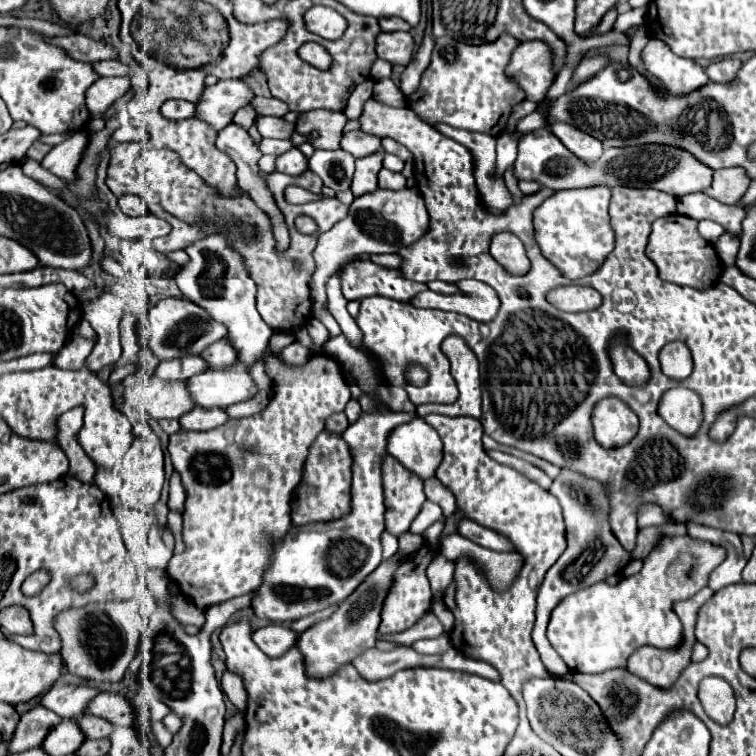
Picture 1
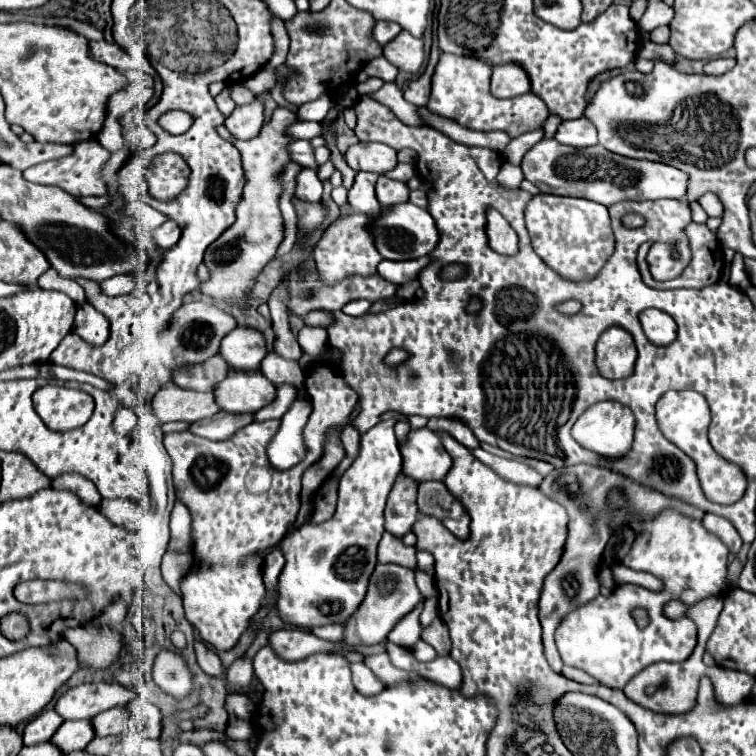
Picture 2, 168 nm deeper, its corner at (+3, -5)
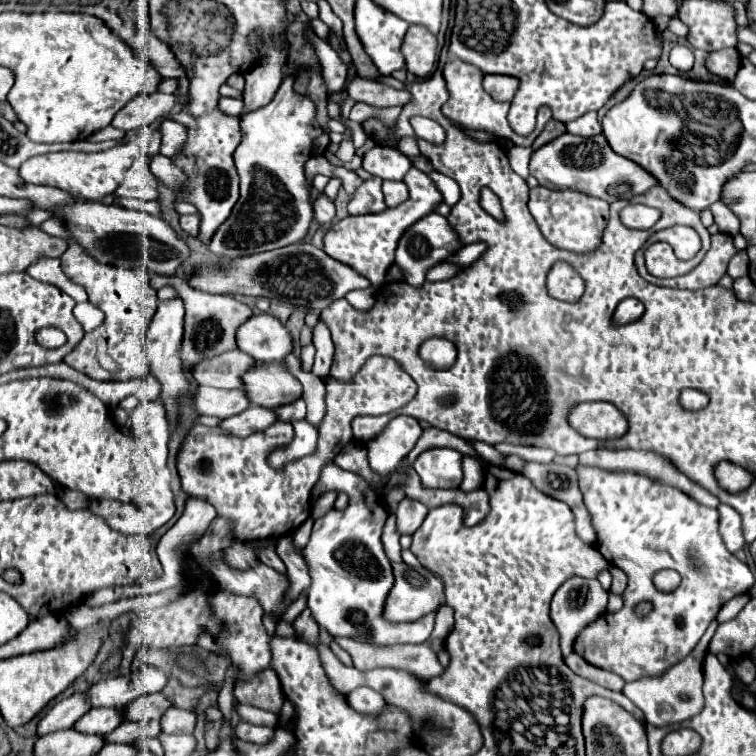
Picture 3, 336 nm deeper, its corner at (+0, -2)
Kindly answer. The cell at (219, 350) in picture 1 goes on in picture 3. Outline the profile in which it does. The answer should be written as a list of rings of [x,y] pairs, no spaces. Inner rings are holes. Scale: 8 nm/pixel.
[[[253,314],[237,328],[237,348],[255,362],[279,362],[293,350],[289,330],[269,314]]]

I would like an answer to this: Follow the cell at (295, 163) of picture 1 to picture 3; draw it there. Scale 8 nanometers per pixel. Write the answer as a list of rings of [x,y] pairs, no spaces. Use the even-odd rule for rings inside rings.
[[[319,194],[319,196],[315,198],[313,210],[315,210],[315,218],[317,218],[319,224],[327,224],[327,222],[331,222],[333,216],[335,216],[335,206],[333,206],[333,202],[331,202],[325,194]]]

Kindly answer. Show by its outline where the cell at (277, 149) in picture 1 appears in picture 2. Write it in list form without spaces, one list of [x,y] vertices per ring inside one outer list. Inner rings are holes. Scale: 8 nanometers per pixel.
[[[300,139],[300,141],[294,141],[290,147],[292,147],[292,149],[290,149],[290,157],[292,157],[292,161],[300,163],[302,167],[308,167],[308,169],[318,171],[320,165],[318,165],[316,159],[314,159],[314,147],[312,147],[310,141]]]

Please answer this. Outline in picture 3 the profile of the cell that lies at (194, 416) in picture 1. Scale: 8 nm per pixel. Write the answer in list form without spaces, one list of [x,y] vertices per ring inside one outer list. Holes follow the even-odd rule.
[[[249,406],[241,414],[221,420],[219,428],[225,430],[225,432],[229,432],[229,434],[233,434],[233,436],[249,436],[253,432],[265,430],[269,426],[269,422],[275,422],[273,410]]]

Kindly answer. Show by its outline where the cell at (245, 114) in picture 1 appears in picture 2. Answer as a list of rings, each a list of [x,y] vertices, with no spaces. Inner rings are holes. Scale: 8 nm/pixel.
[[[241,83],[231,85],[231,97],[236,105],[244,105],[254,100],[254,94],[243,87]]]

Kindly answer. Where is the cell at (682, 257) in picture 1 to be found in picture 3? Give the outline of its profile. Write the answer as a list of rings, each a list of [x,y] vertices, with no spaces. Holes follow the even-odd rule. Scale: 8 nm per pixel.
[[[717,232],[711,236],[711,248],[709,252],[705,254],[705,258],[701,260],[701,264],[697,268],[693,268],[689,274],[685,276],[677,276],[677,278],[655,278],[647,272],[645,268],[645,262],[643,262],[643,250],[639,250],[635,254],[635,264],[637,264],[637,270],[639,274],[655,284],[655,286],[669,286],[669,288],[687,288],[687,290],[699,290],[699,288],[707,288],[707,286],[713,286],[719,282],[719,278],[725,274],[727,270],[727,264],[729,260],[733,258],[735,254],[735,246],[733,246],[733,240],[729,234],[723,234],[723,232]]]

